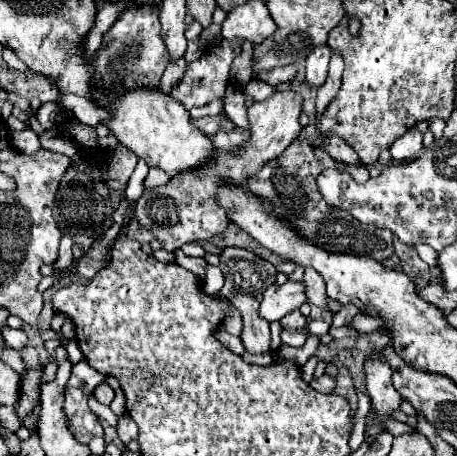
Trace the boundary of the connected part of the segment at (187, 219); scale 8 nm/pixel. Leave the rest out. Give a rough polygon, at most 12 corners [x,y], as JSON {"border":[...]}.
{"border":[[302,97],[248,109],[250,141],[144,191],[136,219],[162,249],[220,235],[224,181],[246,185],[300,135]]}

